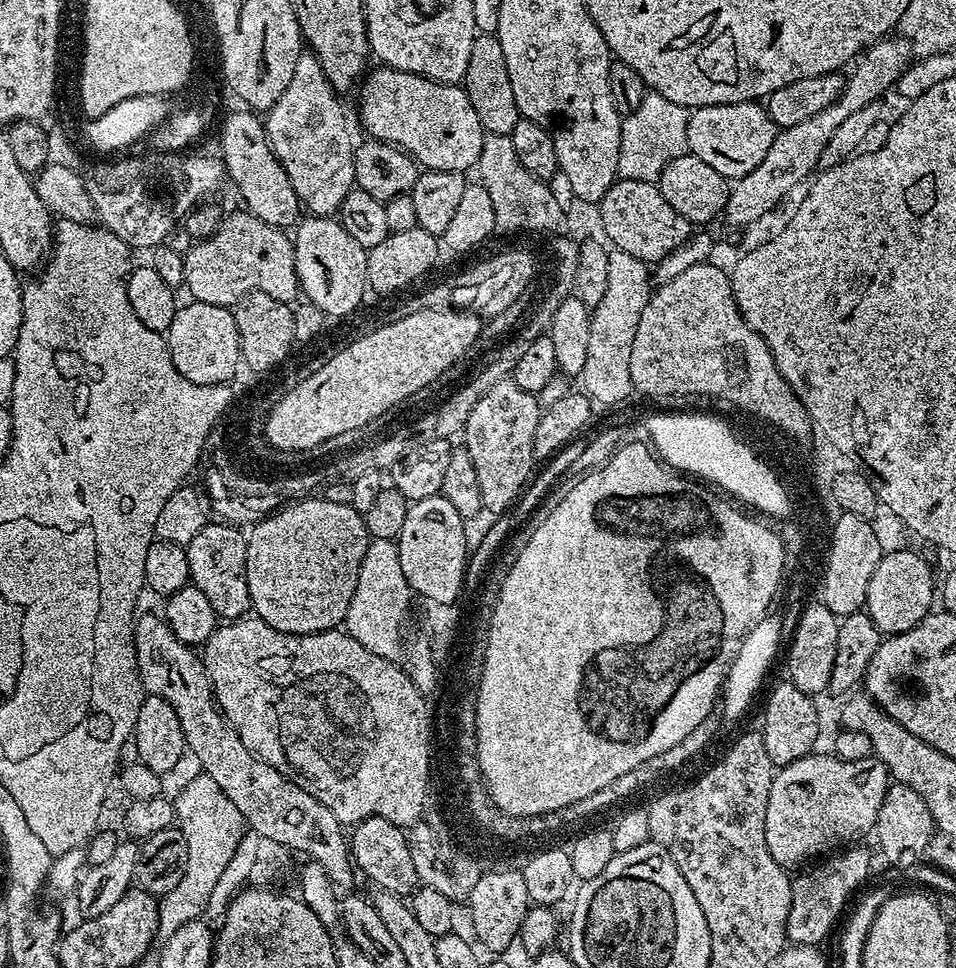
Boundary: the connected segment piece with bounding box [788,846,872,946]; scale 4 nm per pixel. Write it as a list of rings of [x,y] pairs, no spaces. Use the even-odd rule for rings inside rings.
[[[862,846],[845,847],[839,854],[825,859],[825,864],[820,864],[793,879],[792,906],[788,919],[788,939],[793,945],[823,945],[822,942],[831,934],[836,919],[845,915],[849,907],[848,899],[857,895],[856,887],[867,878],[868,871],[872,868],[872,860],[868,857],[867,850],[860,847]]]

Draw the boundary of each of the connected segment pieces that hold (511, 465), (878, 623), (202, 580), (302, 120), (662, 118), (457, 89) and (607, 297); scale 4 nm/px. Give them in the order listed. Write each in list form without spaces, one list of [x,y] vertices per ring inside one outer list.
[[[517,391],[516,396],[496,395],[484,395],[475,403],[462,433],[462,444],[468,449],[478,473],[484,510],[503,514],[519,498],[534,467],[534,430],[538,430],[542,404],[531,392]]]
[[[885,551],[884,557],[878,562],[878,570],[874,570],[874,578],[870,578],[870,590],[866,590],[864,608],[874,626],[885,637],[897,636],[918,626],[918,622],[922,622],[934,608],[934,580],[932,584],[931,568],[916,552]]]
[[[210,522],[189,544],[188,561],[190,562],[190,572],[192,574],[191,583],[210,601],[210,606],[214,606],[217,617],[221,621],[231,622],[247,617],[253,611],[252,598],[250,596],[250,586],[248,585],[248,542],[249,537],[244,536],[239,527],[235,524],[225,522]]]
[[[302,54],[296,60],[290,86],[282,90],[282,98],[268,109],[264,120],[268,145],[290,178],[290,186],[294,186],[301,205],[311,215],[325,218],[339,213],[346,194],[353,191],[356,182],[352,165],[354,143],[344,112],[332,95],[334,90],[315,57]]]
[[[645,91],[642,102],[638,102],[638,110],[623,117],[620,122],[617,177],[622,180],[659,181],[665,166],[688,152],[689,115],[689,109],[663,100],[656,92]]]
[[[376,66],[371,72],[359,85],[360,124],[371,139],[401,148],[421,169],[430,172],[467,173],[468,168],[477,167],[486,133],[460,84],[440,84],[387,66]]]
[[[611,251],[608,262],[606,291],[600,305],[593,309],[591,315],[586,363],[580,383],[590,400],[597,405],[612,406],[634,392],[630,378],[630,351],[633,349],[642,310],[652,293],[652,276],[646,264],[625,252]]]

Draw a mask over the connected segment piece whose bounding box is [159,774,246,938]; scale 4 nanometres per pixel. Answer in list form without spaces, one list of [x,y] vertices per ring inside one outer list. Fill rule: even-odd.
[[[203,774],[197,776],[197,780],[184,784],[182,791],[188,795],[188,820],[208,820],[208,836],[192,840],[190,862],[186,862],[186,874],[182,874],[182,882],[174,886],[171,894],[163,897],[159,935],[164,938],[175,934],[179,928],[186,926],[186,922],[201,919],[205,915],[210,894],[218,884],[218,878],[225,873],[246,831],[243,814],[230,798],[226,798],[226,794],[222,794],[222,786],[218,786],[214,778]]]

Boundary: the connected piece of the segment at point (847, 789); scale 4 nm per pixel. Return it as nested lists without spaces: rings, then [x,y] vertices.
[[[832,754],[816,755],[783,765],[773,775],[766,810],[767,848],[785,870],[869,835],[875,829],[890,783],[888,768],[875,757],[846,762]]]

